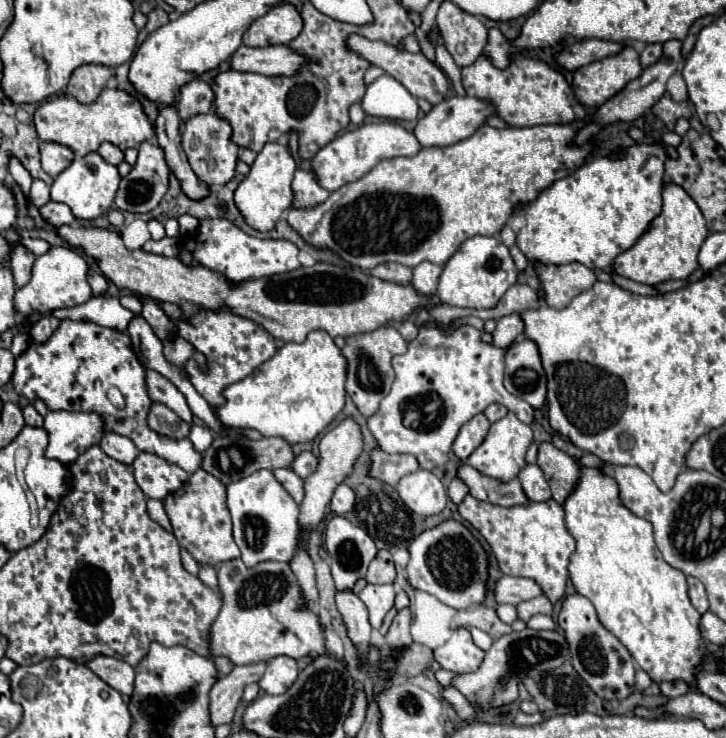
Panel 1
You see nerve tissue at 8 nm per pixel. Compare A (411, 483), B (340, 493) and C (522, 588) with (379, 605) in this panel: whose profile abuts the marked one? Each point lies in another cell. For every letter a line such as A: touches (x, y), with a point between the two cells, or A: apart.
A: apart
B: apart
C: apart

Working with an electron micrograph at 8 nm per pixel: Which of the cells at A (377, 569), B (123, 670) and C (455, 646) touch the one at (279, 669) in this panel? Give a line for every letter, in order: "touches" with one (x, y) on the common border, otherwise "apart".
A: apart
B: apart
C: apart

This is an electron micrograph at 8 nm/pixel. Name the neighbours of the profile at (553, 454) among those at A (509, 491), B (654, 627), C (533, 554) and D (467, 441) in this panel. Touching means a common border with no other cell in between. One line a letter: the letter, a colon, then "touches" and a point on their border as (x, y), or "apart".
A: apart
B: touches (575, 485)
C: touches (556, 501)
D: apart

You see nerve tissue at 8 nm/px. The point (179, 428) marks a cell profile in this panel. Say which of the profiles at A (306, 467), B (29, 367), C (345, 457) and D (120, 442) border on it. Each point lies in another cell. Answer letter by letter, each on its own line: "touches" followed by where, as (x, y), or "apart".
A: apart
B: touches (157, 432)
C: apart
D: apart

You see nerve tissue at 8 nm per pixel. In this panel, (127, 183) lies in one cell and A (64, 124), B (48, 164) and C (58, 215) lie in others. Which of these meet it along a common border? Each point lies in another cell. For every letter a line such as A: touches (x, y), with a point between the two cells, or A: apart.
A: touches (144, 141)
B: apart
C: apart

